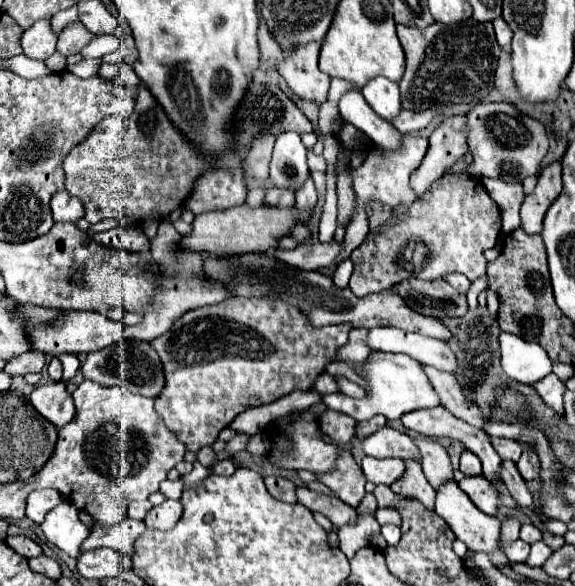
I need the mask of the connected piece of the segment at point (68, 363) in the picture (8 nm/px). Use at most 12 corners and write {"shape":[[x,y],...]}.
{"shape":[[59,355],[63,379],[73,379],[79,369],[75,355]]}

